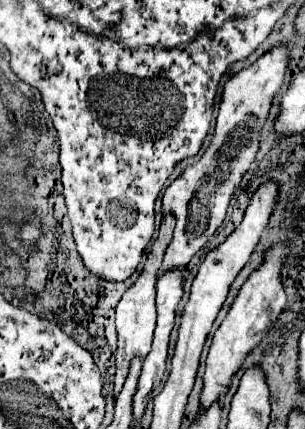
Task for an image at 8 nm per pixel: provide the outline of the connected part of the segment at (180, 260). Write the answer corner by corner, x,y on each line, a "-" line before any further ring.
283,46
273,48
247,70
231,76
229,82
225,84
209,148
199,158
199,162
193,164
191,170
185,170
163,194
161,214
175,216
177,224
173,240
165,250
161,272
171,268
185,268
189,260
205,246
205,242
221,226
233,192
239,188
243,174
255,160
259,148
259,130
267,120
273,96
283,86
287,62
289,62
287,48

